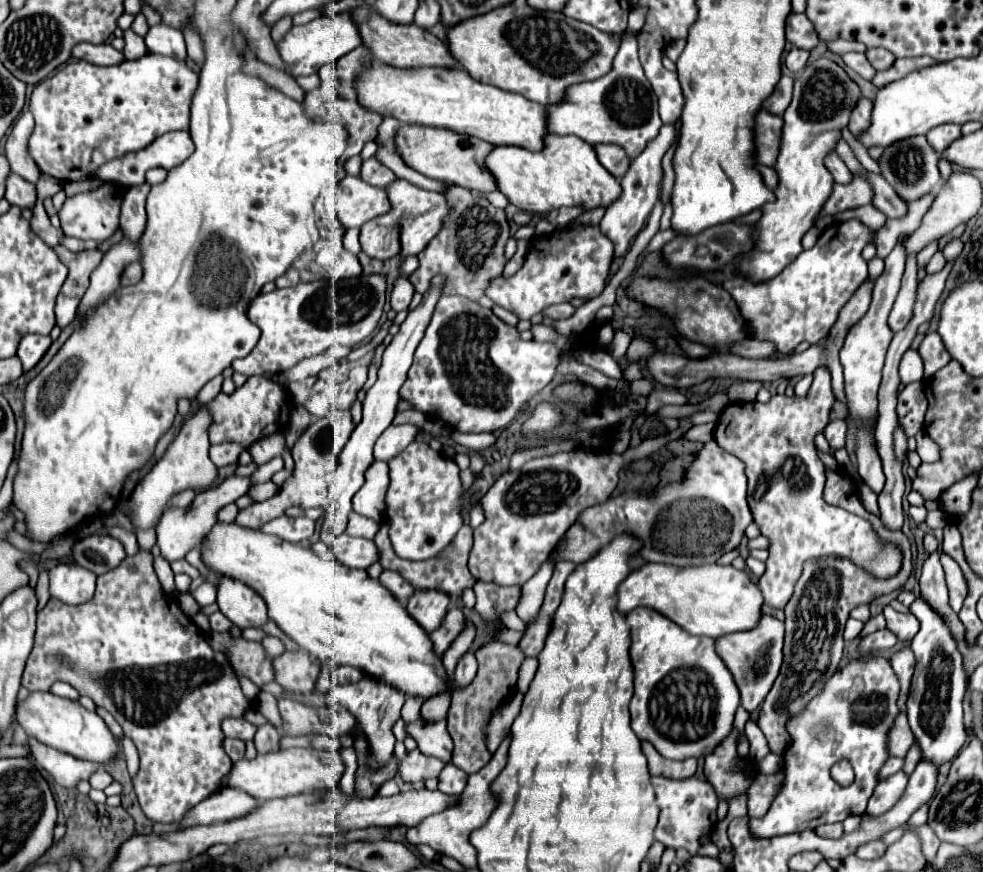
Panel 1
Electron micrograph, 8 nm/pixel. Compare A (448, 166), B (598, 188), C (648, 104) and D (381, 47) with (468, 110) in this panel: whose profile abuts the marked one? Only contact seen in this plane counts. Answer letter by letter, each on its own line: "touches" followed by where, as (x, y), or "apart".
A: touches (451, 130)
B: touches (526, 148)
C: touches (548, 119)
D: touches (413, 68)

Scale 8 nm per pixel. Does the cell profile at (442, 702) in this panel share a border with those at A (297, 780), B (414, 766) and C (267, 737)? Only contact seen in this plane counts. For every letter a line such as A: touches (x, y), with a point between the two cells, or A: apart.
A: apart
B: apart
C: apart

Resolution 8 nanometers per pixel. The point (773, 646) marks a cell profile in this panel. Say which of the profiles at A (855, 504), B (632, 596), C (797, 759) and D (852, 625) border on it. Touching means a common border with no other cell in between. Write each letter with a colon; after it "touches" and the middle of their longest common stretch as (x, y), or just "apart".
A: touches (780, 666)
B: touches (740, 631)
C: apart
D: apart

